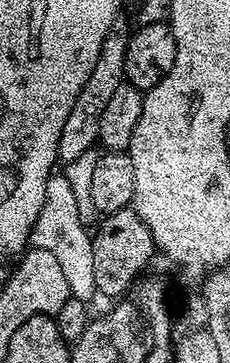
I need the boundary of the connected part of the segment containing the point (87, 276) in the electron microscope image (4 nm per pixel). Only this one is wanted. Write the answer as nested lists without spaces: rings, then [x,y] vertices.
[[[62,174],[48,177],[46,198],[36,219],[36,225],[32,228],[30,244],[33,248],[50,250],[50,253],[58,258],[73,297],[88,302],[92,300],[91,296],[97,295],[92,236],[89,229],[78,218],[78,202],[74,202],[74,190],[70,190],[70,182]]]

